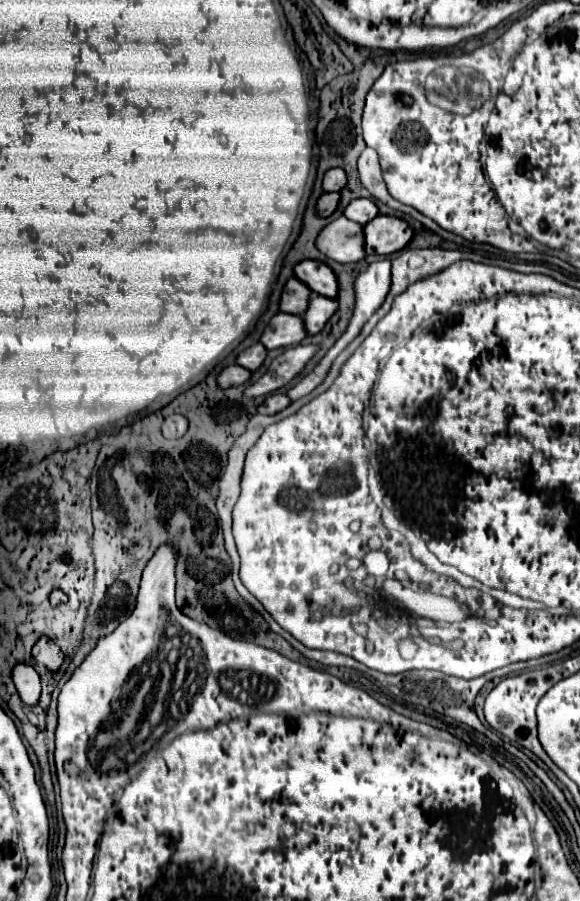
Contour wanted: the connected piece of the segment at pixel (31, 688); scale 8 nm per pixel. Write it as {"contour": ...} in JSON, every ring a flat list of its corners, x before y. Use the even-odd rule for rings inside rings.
{"contour":[[14,663,12,665,12,681,18,689,20,699,26,705,36,705,38,697,40,697,40,677,36,673,36,669,28,663]]}

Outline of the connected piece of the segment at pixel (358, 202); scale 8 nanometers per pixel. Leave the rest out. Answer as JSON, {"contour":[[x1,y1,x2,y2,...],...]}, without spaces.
{"contour":[[354,199,348,203,348,207,344,209,344,215,350,221,356,221,360,225,366,225,370,219,374,219,378,215,378,207,374,201,370,199]]}

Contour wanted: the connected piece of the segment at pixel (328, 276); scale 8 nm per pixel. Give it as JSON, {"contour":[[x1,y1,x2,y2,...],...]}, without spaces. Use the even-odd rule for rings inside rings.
{"contour":[[300,261,294,267,294,277,300,279,310,291,336,299,338,295,338,281,332,269,322,261]]}

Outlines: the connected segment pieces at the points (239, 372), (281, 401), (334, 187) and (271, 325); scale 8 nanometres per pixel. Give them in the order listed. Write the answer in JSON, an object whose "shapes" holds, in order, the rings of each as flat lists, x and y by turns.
{"shapes":[[[228,365,218,373,216,383,218,383,218,387,228,389,228,387,234,387,234,385,244,385,248,379,250,379,250,371,248,369,238,367,238,365]],[[272,393,272,395,268,395,268,397,264,399,264,403,262,403,256,411,258,411,258,413,264,413,264,415,268,415,268,413,278,413,278,411,284,409,288,403,290,403,290,399,288,399,284,393]],[[328,169,324,173,324,179,322,179,322,189,326,193,330,191,340,191,342,187,346,185,346,173,342,169]],[[276,313,268,321,260,337,260,343,266,349,280,349,280,347,298,345,304,341,304,337,306,337,306,331,304,331,304,323,300,317,288,315,288,313]]]}

